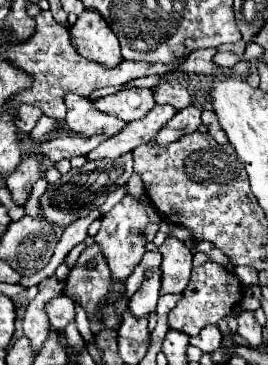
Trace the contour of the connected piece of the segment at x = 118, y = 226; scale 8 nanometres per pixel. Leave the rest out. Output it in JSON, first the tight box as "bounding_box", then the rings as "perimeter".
{"bounding_box":[95,194,163,328],"perimeter":[[[127,194],[115,208],[111,208],[101,218],[101,228],[95,234],[95,242],[101,244],[105,258],[109,260],[113,278],[117,280],[117,288],[113,288],[113,296],[109,296],[109,304],[105,306],[105,312],[103,312],[103,328],[119,328],[119,324],[121,324],[121,320],[113,312],[113,302],[125,292],[127,276],[133,272],[133,268],[141,262],[141,258],[145,254],[145,244],[147,244],[145,226],[151,222],[163,222],[163,218],[159,216],[159,212],[155,210],[155,206],[151,204],[151,200],[145,194],[141,194],[139,198],[133,198]]]}

